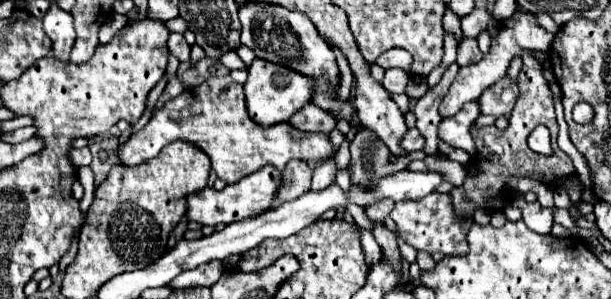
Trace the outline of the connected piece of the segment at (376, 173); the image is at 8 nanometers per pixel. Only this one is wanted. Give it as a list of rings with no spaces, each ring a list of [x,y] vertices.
[[[359,132],[351,142],[351,164],[349,174],[353,184],[373,186],[383,176],[405,170],[409,162],[389,162],[393,154],[389,148],[371,132]]]

